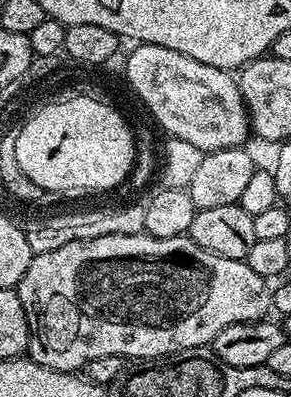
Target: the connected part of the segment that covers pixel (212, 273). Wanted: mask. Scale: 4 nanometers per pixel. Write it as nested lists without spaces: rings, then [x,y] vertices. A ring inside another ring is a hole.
[[[111,233],[101,235],[95,239],[68,241],[68,245],[53,247],[51,251],[37,252],[31,258],[28,269],[21,281],[18,282],[16,290],[20,301],[24,305],[24,313],[28,317],[28,325],[30,326],[29,358],[48,369],[69,371],[71,373],[85,368],[88,363],[110,359],[113,355],[123,355],[126,359],[157,361],[163,357],[176,355],[179,351],[192,351],[196,347],[205,347],[213,344],[215,337],[224,329],[228,329],[228,325],[257,323],[265,316],[262,314],[266,310],[269,312],[272,307],[271,288],[268,286],[267,280],[260,277],[260,273],[253,271],[243,260],[220,257],[216,253],[212,253],[208,249],[196,245],[189,234],[177,235],[176,237],[152,237],[145,233],[137,235]]]

